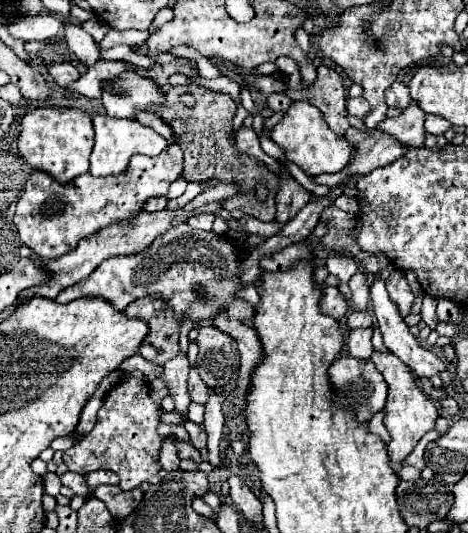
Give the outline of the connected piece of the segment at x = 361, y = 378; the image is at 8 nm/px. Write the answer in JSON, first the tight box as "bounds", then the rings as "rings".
{"bounds":[329,356,387,422],"rings":[[[341,356],[329,366],[329,382],[333,390],[333,402],[339,408],[353,410],[357,422],[367,422],[373,414],[383,410],[387,400],[387,384],[383,374],[373,366],[371,360],[357,360],[351,356]]]}

